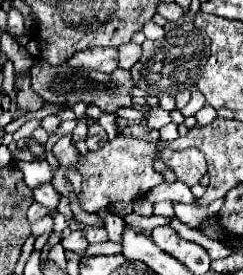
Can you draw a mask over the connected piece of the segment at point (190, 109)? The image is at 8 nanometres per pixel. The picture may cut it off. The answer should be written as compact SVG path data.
M197 89L193 91L193 97L191 97L191 101L181 109L181 113L183 113L183 117L189 117L189 115L195 115L201 107L205 105L205 101L203 101L203 95L199 95L197 93Z

